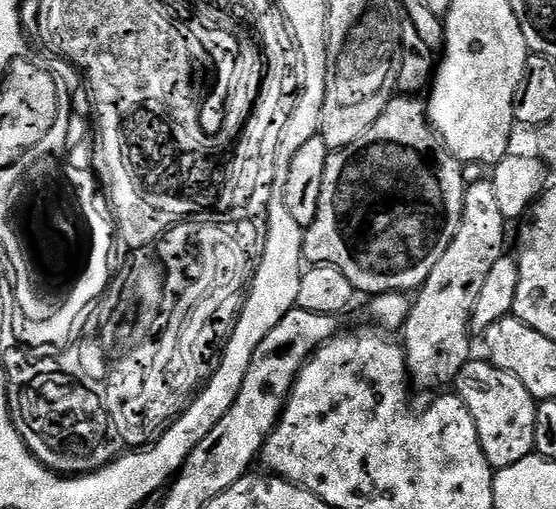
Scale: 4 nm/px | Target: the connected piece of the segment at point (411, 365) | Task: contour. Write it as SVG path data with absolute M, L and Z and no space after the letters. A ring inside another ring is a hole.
M490 180L469 181L464 188L464 207L458 232L450 248L442 252L442 260L434 264L434 272L430 272L415 295L402 327L404 359L408 365L408 377L415 389L417 386L420 390L440 392L451 387L458 372L462 372L464 365L473 357L473 335L470 333L472 313L494 264L505 257L504 226L506 219L498 205L494 184Z

